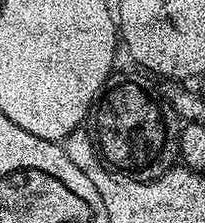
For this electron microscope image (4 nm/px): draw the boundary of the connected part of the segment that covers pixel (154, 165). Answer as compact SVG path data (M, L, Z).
M120 73L110 75L89 112L87 130L93 150L106 169L127 179L148 181L158 179L178 162L179 118L169 109L158 88L149 87L150 80L145 79Z

